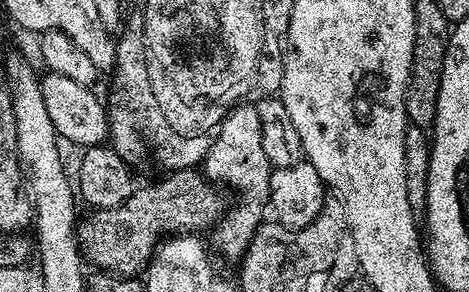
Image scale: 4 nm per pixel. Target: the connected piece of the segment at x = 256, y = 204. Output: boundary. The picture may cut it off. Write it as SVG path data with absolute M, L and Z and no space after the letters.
M243 102L240 103L238 106L232 107L230 111L228 111L226 118L223 119L222 124L219 125L217 129L217 135L214 137L214 139L211 140L211 148L207 152L207 158L203 161L201 165L202 171L205 173L207 179L214 182L216 185L224 186L223 184L228 184L229 187L236 188L236 190L239 192L248 192L248 194L251 195L241 197L240 200L236 202L236 204L234 201L234 203L232 203L230 207L228 207L227 211L223 213L223 216L222 218L220 218L218 224L214 225L214 227L212 227L209 232L209 235L211 235L211 240L209 239L210 247L214 249L216 253L218 253L217 251L219 251L225 259L235 260L234 262L242 261L243 255L247 253L247 247L249 246L251 239L253 238L253 234L256 232L256 230L259 229L259 225L264 223L265 216L263 216L263 208L265 212L265 205L271 199L271 174L273 171L273 167L269 162L269 159L265 156L265 151L262 145L261 138L261 118L258 117L258 112L258 107L256 107L254 103L251 104L251 102Z

